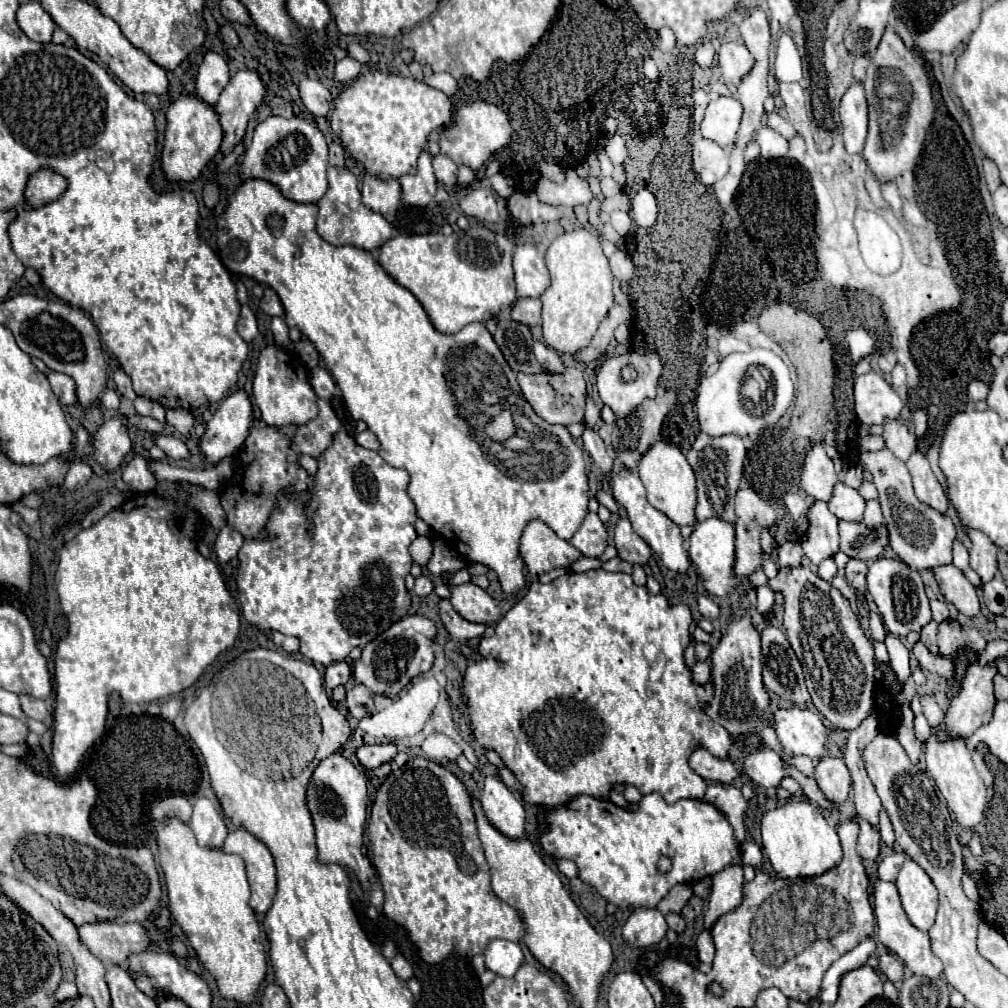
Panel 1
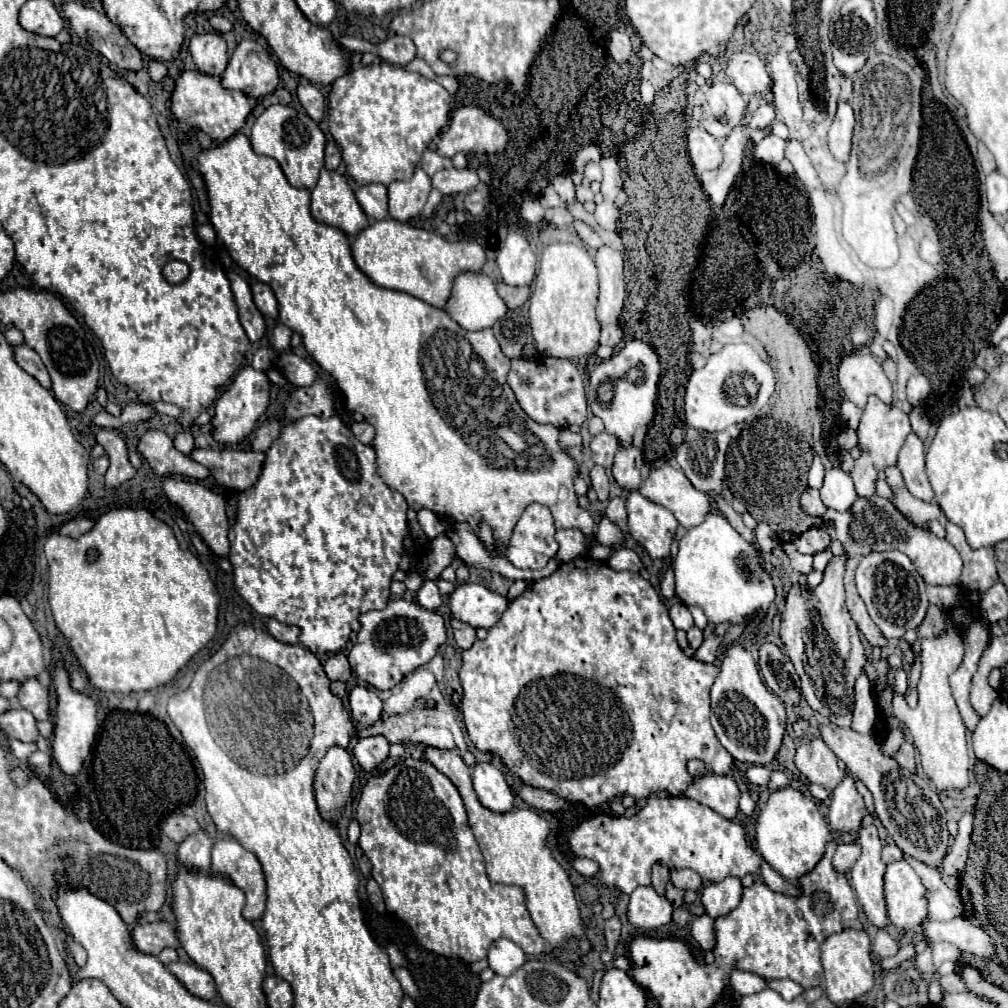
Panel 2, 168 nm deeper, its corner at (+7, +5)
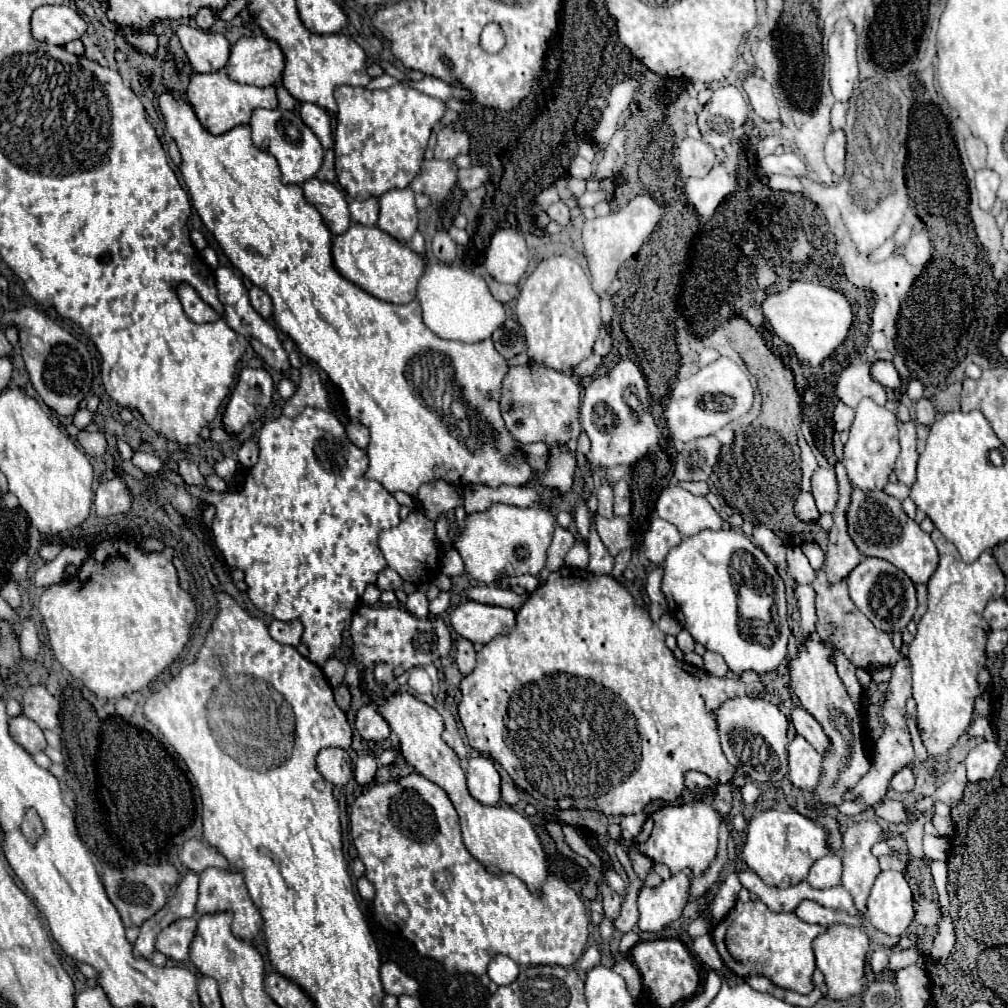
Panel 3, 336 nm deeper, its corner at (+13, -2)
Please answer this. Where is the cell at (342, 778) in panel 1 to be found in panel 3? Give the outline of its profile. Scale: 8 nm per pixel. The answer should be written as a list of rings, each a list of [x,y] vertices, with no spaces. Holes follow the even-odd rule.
[[[329,747],[323,749],[317,755],[317,771],[327,779],[327,783],[331,783],[333,787],[343,787],[347,785],[347,781],[353,775],[351,769],[351,757],[347,751],[337,749],[337,747]]]

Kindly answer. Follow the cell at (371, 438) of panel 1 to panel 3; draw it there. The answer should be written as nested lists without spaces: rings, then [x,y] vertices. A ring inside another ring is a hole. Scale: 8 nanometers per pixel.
[[[349,423],[345,429],[347,429],[347,437],[351,439],[351,443],[355,443],[359,449],[367,447],[367,443],[369,443],[367,427],[363,427],[361,423]]]

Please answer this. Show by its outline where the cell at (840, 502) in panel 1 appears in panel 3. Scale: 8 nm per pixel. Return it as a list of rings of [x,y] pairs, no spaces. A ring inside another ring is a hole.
[[[819,467],[815,473],[813,473],[813,479],[811,479],[813,487],[811,487],[811,493],[817,501],[817,509],[821,513],[829,513],[833,515],[835,509],[837,509],[837,501],[839,501],[839,483],[835,479],[835,471],[833,467]]]

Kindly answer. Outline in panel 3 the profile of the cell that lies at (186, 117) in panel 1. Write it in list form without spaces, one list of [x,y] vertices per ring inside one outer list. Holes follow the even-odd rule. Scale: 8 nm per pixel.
[[[219,69],[207,75],[191,75],[189,85],[187,85],[187,103],[193,107],[199,123],[211,133],[211,135],[223,135],[227,131],[231,131],[237,125],[247,125],[251,119],[251,113],[257,107],[263,109],[273,109],[277,107],[277,95],[275,95],[275,87],[255,87],[255,85],[241,85],[229,79],[227,69]]]

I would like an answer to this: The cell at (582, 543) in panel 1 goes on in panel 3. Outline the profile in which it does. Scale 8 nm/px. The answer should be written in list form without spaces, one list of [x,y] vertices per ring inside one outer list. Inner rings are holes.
[[[557,525],[555,533],[553,533],[553,541],[551,541],[549,551],[547,551],[547,565],[541,571],[541,579],[545,579],[551,571],[557,571],[563,567],[563,557],[573,547],[573,543],[575,543],[573,533]]]

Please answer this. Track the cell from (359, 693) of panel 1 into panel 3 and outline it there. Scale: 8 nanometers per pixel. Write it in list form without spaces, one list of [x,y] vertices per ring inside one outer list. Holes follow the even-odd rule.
[[[363,705],[357,711],[355,729],[367,741],[381,741],[381,739],[387,739],[391,735],[387,721],[381,717],[381,713],[373,705]]]

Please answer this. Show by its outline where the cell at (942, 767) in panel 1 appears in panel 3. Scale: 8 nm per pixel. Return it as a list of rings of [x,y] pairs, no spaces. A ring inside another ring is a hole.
[[[939,529],[931,531],[931,539],[939,549],[939,567],[927,583],[929,609],[917,625],[917,635],[909,647],[909,659],[911,659],[911,671],[913,671],[913,699],[917,703],[917,727],[919,727],[923,745],[929,753],[929,759],[933,761],[933,775],[941,777],[943,773],[949,771],[949,753],[957,745],[963,731],[967,729],[973,715],[973,703],[981,693],[981,687],[977,683],[977,673],[987,661],[985,639],[989,631],[989,625],[983,619],[983,609],[989,599],[1003,597],[1005,575],[1001,573],[997,561],[989,551],[985,551],[973,563],[963,563],[963,559],[959,559],[961,555],[957,547],[951,541],[947,541]]]

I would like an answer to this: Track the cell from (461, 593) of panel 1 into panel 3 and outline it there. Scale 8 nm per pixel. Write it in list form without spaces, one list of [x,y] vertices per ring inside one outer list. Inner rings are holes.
[[[467,599],[451,611],[451,627],[459,637],[485,645],[493,637],[513,631],[515,611]]]

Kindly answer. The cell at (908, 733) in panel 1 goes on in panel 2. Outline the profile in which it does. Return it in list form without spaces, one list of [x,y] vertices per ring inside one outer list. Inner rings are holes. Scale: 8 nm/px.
[[[907,742],[901,744],[901,748],[897,750],[897,754],[893,756],[897,760],[897,764],[909,772],[915,772],[915,748]]]

